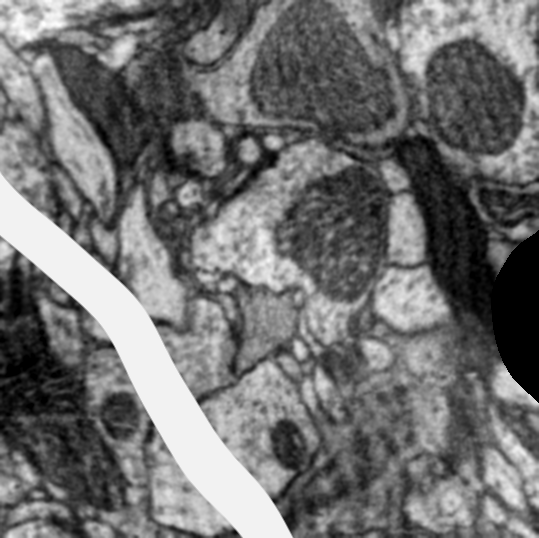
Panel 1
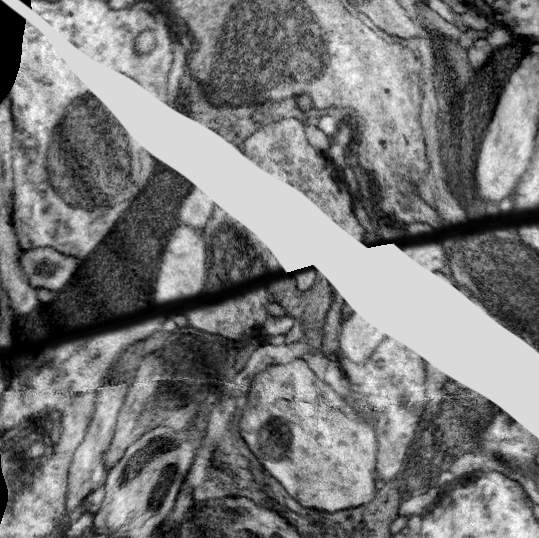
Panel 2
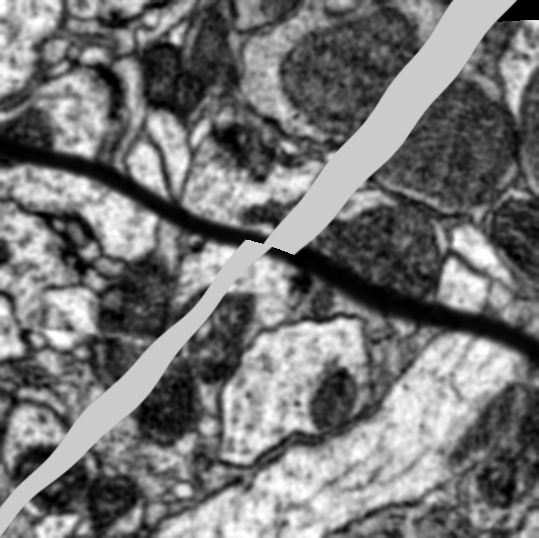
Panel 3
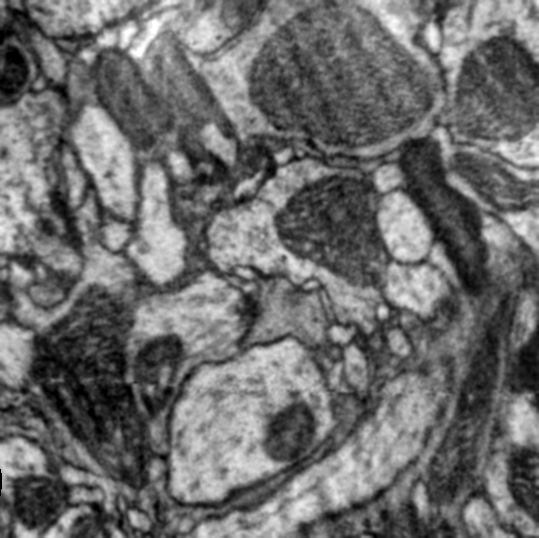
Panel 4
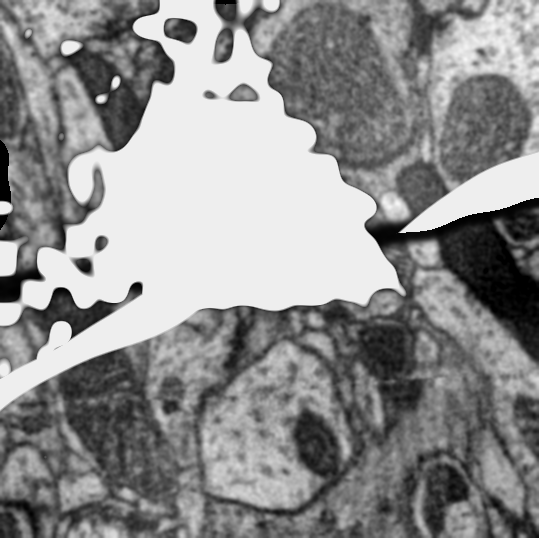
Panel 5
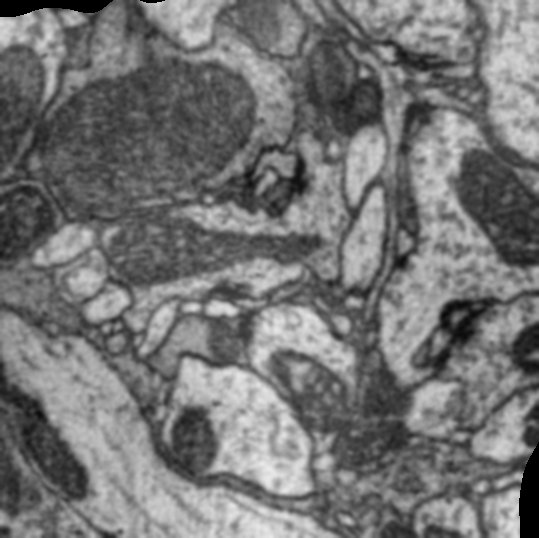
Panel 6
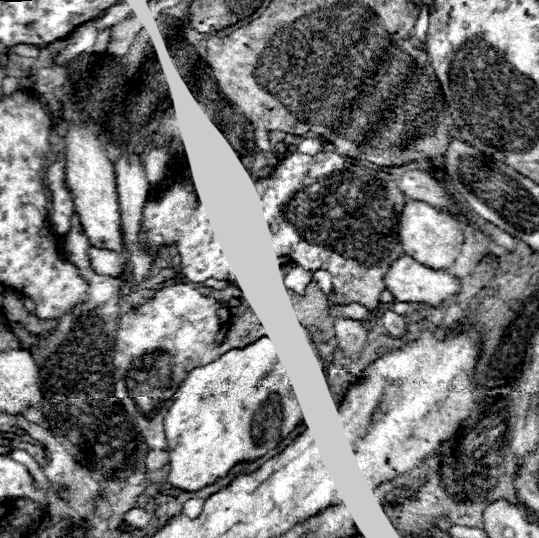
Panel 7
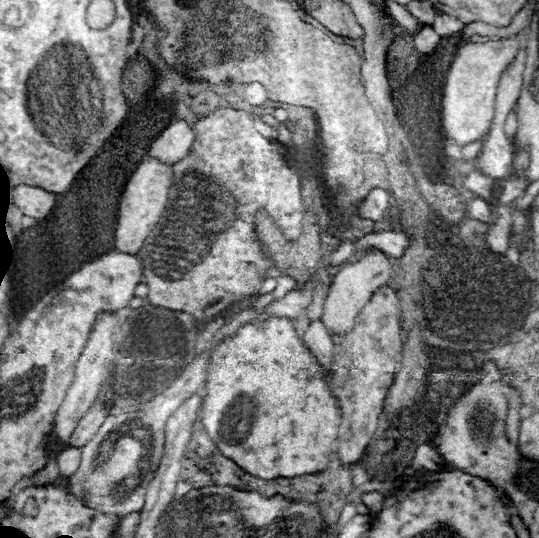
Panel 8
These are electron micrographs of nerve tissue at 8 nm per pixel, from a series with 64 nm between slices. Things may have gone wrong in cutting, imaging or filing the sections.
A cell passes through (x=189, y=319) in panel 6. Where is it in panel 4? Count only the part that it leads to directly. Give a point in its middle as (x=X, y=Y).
(x=278, y=316)

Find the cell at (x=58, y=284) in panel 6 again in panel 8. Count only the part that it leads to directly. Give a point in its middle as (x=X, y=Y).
(x=145, y=195)

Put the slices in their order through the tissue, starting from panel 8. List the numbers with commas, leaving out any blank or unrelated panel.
8, 2, 5, 1, 4, 7, 3, 6

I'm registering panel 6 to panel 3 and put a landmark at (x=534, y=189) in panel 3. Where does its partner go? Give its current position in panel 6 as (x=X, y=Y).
(x=16, y=177)

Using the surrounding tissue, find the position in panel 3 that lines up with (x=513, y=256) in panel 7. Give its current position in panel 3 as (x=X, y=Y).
(x=537, y=311)

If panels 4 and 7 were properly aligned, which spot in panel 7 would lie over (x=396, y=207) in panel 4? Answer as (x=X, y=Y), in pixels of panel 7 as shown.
(x=422, y=215)

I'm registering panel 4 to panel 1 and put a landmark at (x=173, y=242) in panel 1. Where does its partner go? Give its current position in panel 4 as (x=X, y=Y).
(x=196, y=232)

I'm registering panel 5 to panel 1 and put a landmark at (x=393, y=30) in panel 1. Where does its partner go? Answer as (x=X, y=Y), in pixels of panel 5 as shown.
(x=426, y=53)

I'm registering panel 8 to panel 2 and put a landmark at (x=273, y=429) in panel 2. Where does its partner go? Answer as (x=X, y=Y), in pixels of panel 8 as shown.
(x=240, y=404)

